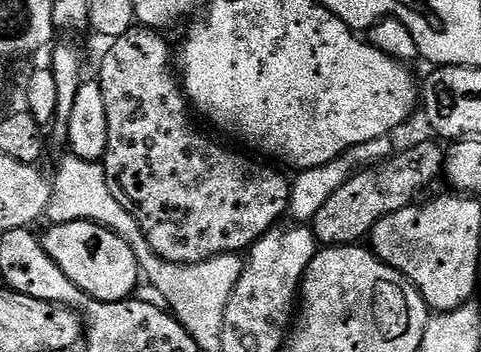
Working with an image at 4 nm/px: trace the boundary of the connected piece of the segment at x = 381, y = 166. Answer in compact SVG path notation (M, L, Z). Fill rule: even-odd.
M416 144L413 148L406 149L405 152L398 152L399 151L391 158L377 163L375 165L376 172L368 172L372 170L357 171L337 192L330 194L330 198L326 198L326 203L322 206L322 210L318 210L318 214L310 221L310 227L321 245L359 245L361 241L363 241L360 239L362 239L363 236L365 239L365 237L371 233L373 226L375 226L381 218L409 207L409 205L415 201L412 199L414 199L427 184L434 183L436 175L439 177L443 171L445 149L443 147L439 148L436 144Z

